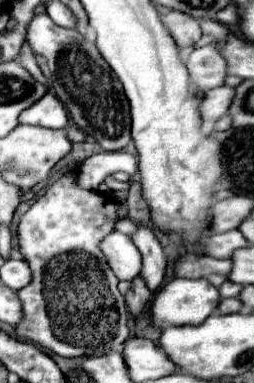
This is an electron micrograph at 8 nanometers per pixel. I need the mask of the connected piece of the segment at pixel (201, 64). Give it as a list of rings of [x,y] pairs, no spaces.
[[[216,43],[194,49],[186,61],[190,83],[200,91],[220,87],[226,79],[226,61],[218,51]]]

